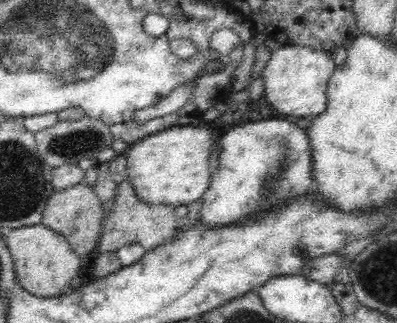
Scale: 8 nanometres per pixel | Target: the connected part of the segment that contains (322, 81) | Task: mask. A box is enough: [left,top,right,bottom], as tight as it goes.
[262,42,336,120]

